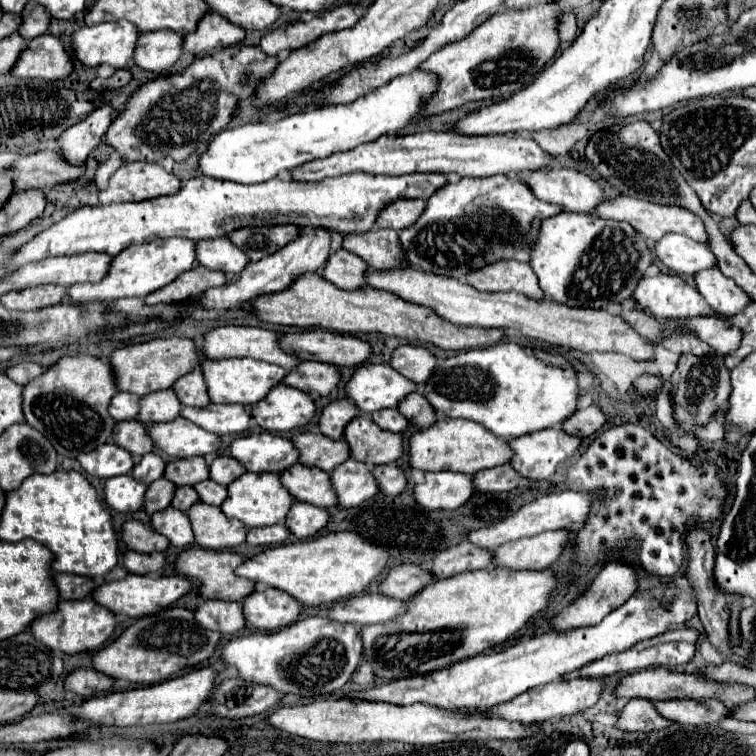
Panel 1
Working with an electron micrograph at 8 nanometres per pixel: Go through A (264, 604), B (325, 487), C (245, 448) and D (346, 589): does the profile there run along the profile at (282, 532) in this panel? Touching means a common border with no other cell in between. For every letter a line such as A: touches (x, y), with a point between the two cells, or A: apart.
A: apart
B: apart
C: apart
D: touches (275, 544)

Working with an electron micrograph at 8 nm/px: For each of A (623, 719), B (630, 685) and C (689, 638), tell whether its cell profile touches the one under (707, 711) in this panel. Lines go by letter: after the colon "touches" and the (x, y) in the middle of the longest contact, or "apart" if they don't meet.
A: touches (662, 715)
B: touches (694, 698)
C: apart

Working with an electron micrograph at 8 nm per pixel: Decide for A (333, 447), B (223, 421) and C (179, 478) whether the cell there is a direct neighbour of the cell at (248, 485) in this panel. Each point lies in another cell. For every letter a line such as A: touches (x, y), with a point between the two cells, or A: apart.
A: apart
B: apart
C: apart

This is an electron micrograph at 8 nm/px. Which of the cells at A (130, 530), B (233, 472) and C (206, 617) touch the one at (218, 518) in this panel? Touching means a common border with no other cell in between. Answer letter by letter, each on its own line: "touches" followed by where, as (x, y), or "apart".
A: apart
B: apart
C: apart

